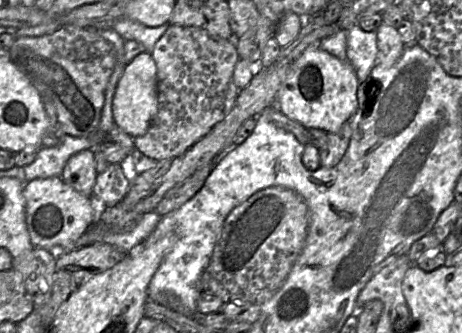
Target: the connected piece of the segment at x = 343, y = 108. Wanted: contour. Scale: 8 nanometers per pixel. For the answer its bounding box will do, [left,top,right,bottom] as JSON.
[277,46,359,133]

